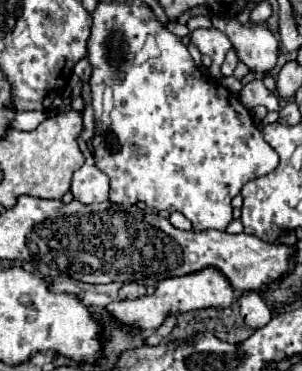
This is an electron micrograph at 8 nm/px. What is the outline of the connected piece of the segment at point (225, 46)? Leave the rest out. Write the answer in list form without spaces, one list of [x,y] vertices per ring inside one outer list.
[[[210,27],[210,29],[196,29],[190,33],[190,41],[200,49],[202,55],[210,55],[212,57],[212,64],[207,72],[210,73],[212,79],[220,81],[223,76],[221,75],[220,68],[224,62],[226,53],[232,49],[232,43],[228,39],[228,35],[224,35],[222,31]]]

